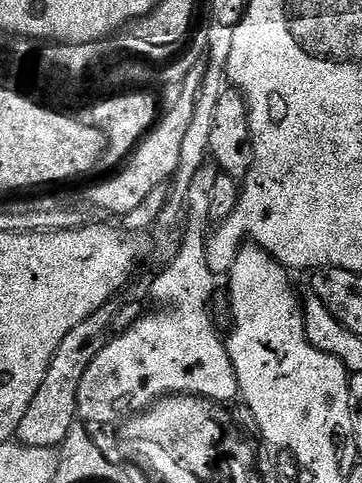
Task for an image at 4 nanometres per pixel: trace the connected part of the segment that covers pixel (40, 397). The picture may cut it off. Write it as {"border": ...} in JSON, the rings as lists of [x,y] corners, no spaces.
{"border":[[[105,304],[89,318],[71,329],[60,342],[60,347],[47,369],[47,377],[43,377],[43,385],[39,385],[39,393],[35,393],[35,401],[23,413],[23,421],[19,425],[16,438],[32,447],[60,448],[65,438],[78,422],[77,398],[79,397],[79,381],[83,381],[83,373],[99,357],[111,338],[117,309],[114,304]]]}

